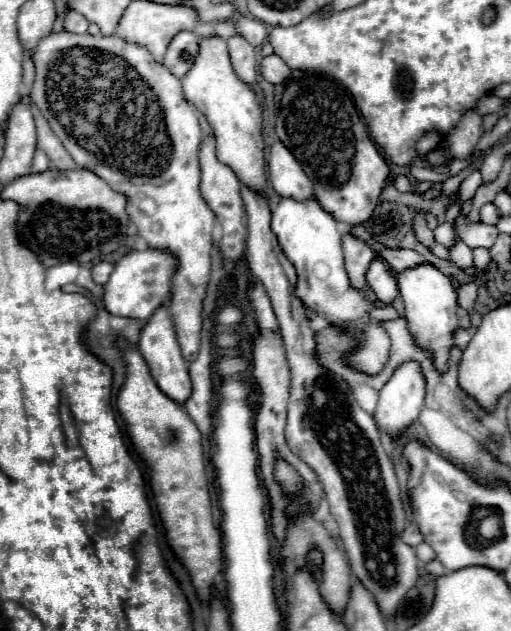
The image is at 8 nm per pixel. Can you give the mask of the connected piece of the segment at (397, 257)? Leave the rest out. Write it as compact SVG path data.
M352 227L350 231L354 235L360 235L376 251L376 255L382 257L392 267L392 271L396 271L396 273L426 263L426 259L420 253L416 253L416 251L410 251L410 249L386 249L386 247L382 247L380 243L376 243L376 241L370 239L370 235L366 233L364 227Z

